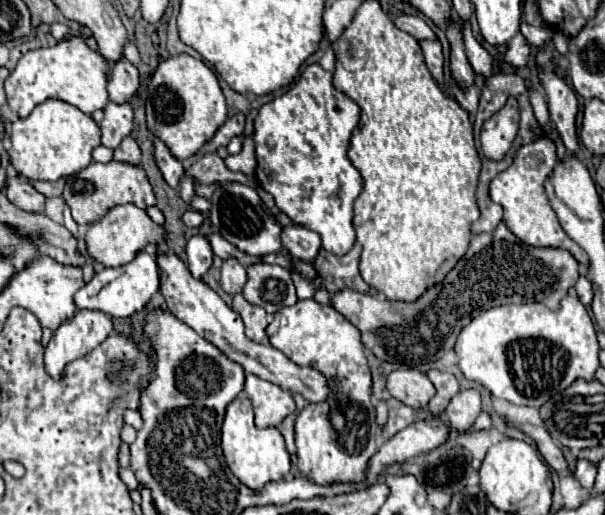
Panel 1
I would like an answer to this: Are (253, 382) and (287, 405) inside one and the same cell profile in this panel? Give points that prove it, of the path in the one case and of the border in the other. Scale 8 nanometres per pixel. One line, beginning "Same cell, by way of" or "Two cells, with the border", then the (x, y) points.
Same cell, by way of (265, 401)

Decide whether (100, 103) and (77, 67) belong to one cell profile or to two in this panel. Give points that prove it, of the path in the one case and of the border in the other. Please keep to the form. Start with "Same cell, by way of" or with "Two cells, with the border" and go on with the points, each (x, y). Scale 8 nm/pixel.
Same cell, by way of (73, 78)

